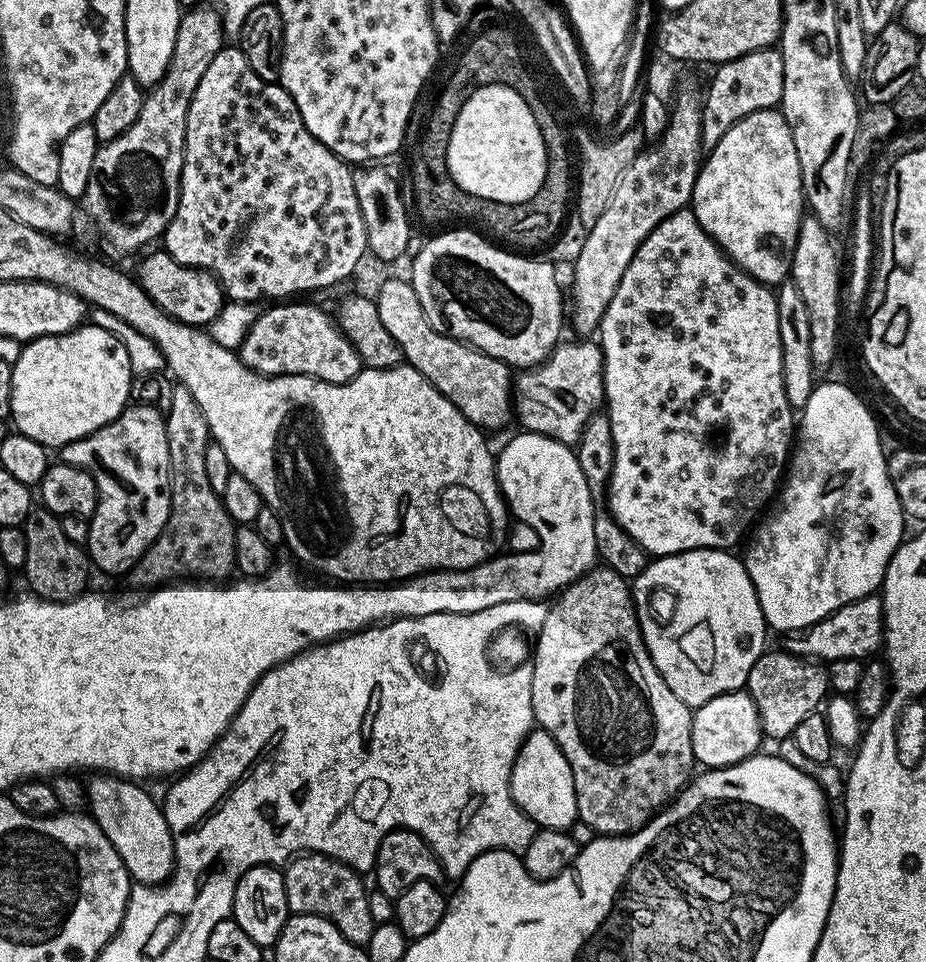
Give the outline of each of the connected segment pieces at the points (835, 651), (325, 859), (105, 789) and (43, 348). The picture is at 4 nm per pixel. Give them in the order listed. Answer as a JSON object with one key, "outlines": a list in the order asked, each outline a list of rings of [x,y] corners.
{"outlines":[[[[873,594],[842,606],[826,618],[814,622],[809,628],[801,628],[787,637],[787,651],[793,656],[827,662],[838,658],[858,658],[867,661],[881,651],[884,642],[884,602]]],[[[319,854],[297,855],[287,861],[283,873],[289,913],[326,918],[350,942],[368,945],[377,924],[370,918],[369,889],[360,881],[363,880],[361,873],[340,860]]],[[[96,774],[87,781],[87,807],[96,824],[110,838],[114,850],[122,858],[128,875],[137,884],[162,884],[169,879],[176,866],[174,838],[164,817],[164,809],[135,780],[125,780],[119,776]]],[[[88,322],[73,332],[43,336],[29,340],[21,347],[20,356],[12,365],[12,414],[15,431],[33,439],[48,450],[59,450],[78,438],[94,434],[102,426],[114,422],[130,403],[134,373],[126,346],[114,334]]]]}

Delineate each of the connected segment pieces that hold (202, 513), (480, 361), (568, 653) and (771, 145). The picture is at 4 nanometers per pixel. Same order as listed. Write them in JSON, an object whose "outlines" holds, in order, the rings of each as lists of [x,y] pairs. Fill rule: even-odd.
{"outlines":[[[[176,384],[172,388],[170,406],[166,410],[164,421],[166,442],[170,446],[172,505],[166,526],[158,534],[156,541],[144,551],[143,556],[135,561],[131,569],[132,580],[136,584],[148,584],[147,586],[164,586],[177,578],[199,578],[204,582],[223,581],[223,576],[228,571],[233,571],[236,562],[234,542],[237,525],[228,517],[221,493],[216,492],[214,486],[210,486],[210,478],[206,478],[206,446],[210,443],[206,418],[202,418],[202,410],[198,402],[194,402],[194,394],[190,394],[184,384]]],[[[407,279],[388,280],[380,288],[380,293],[375,293],[378,318],[382,318],[382,326],[398,342],[403,359],[411,368],[418,370],[418,374],[426,377],[436,389],[441,392],[464,417],[475,424],[481,430],[488,428],[504,428],[514,416],[514,372],[507,364],[503,364],[498,358],[487,356],[479,352],[470,344],[462,340],[434,330],[434,326],[424,316],[422,302],[418,302],[418,294],[414,294],[414,286]]],[[[593,567],[592,571],[569,584],[551,601],[546,614],[546,622],[542,622],[542,626],[535,633],[535,636],[536,644],[534,640],[534,651],[530,656],[532,715],[535,723],[543,731],[548,732],[550,738],[554,738],[554,742],[558,742],[562,754],[566,754],[566,762],[570,762],[570,770],[574,774],[576,814],[579,823],[593,828],[593,833],[601,836],[626,836],[630,832],[637,832],[639,828],[646,826],[661,808],[675,800],[676,795],[687,786],[689,780],[693,779],[694,771],[692,772],[692,768],[695,769],[697,763],[692,745],[693,709],[688,708],[686,702],[682,702],[682,698],[677,698],[674,690],[670,690],[670,686],[666,686],[662,674],[658,674],[640,633],[640,623],[636,617],[636,605],[632,603],[632,589],[629,581],[609,568]]],[[[767,108],[761,112],[755,112],[746,118],[742,118],[737,124],[730,126],[730,130],[726,130],[726,134],[722,134],[718,146],[714,146],[707,155],[703,157],[700,165],[700,173],[694,182],[690,210],[698,218],[702,230],[706,230],[706,234],[710,234],[710,238],[714,238],[716,245],[718,245],[743,272],[750,274],[758,282],[769,286],[779,286],[789,279],[790,257],[792,255],[792,248],[796,245],[796,235],[800,229],[801,219],[806,212],[806,201],[804,199],[804,187],[802,186],[802,170],[798,166],[798,150],[794,150],[794,134],[790,134],[790,126],[786,122],[783,112],[771,108]]]]}

